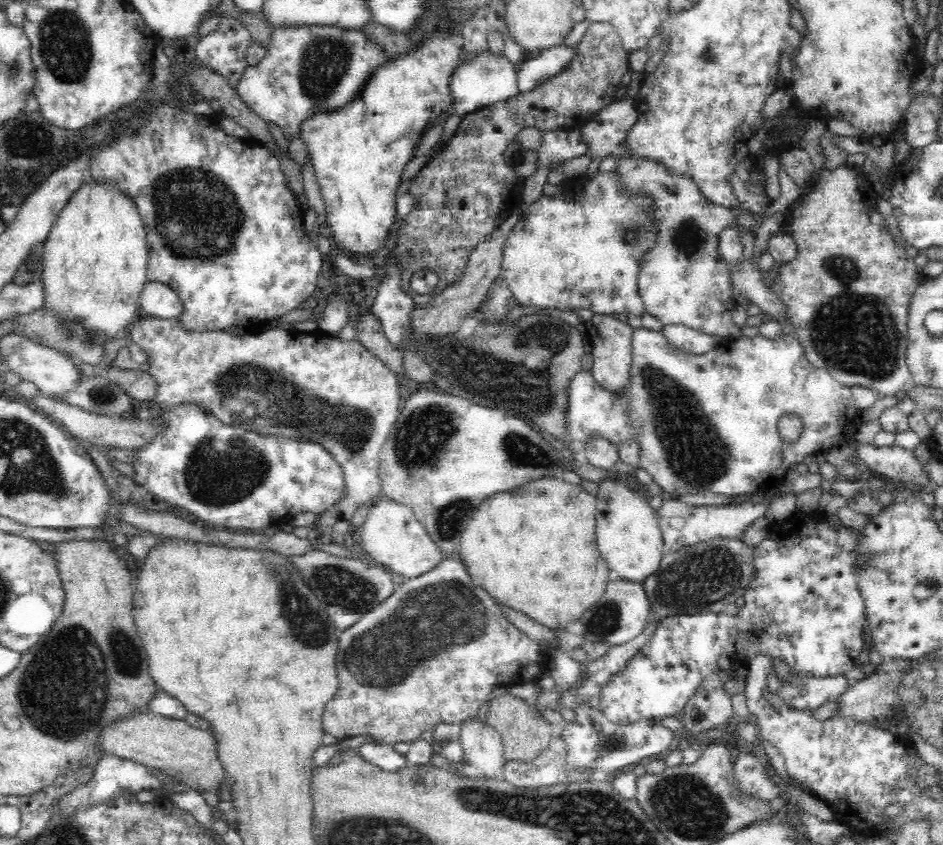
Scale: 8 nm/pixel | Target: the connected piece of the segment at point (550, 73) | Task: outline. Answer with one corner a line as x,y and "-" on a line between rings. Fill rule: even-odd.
558,45
544,49
535,57
526,58
517,71
517,87
521,94
534,90
539,84
550,80
570,61
573,61
577,46
568,48

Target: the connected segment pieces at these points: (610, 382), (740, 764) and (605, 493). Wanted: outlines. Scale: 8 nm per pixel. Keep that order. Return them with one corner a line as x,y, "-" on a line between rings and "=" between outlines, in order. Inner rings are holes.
600,314
594,315
592,320
584,322
584,324
587,326
586,339
592,348
593,367
590,370
592,376
602,388
617,396
628,386
630,380
633,329
628,323
624,324
616,317
=
740,752
736,762
732,762
732,780
739,787
744,798
754,798
759,802
776,803
776,796
782,799
780,788
770,780
766,768
758,758
=
604,478
598,486
598,496
596,496
596,540
598,540
598,550
602,554
602,558
610,568
609,580
630,581
634,583
642,583
648,578
658,567
663,555
663,538
660,527
656,522
656,512
648,506
648,500
640,494
634,492
630,488
620,488
622,484
626,484
624,480
616,480
616,478

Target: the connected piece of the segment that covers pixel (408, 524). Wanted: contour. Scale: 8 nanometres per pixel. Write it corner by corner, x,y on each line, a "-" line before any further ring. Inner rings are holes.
386,496
369,508
361,527
361,544
369,560
391,573
397,572
404,580
430,572
444,558
425,527
414,516
409,506
398,504

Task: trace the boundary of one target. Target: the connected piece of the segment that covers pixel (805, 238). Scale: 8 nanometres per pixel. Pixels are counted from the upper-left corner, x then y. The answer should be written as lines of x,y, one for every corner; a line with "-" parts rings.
848,166
838,167
834,172
824,169
822,174
818,175
818,182
815,182
815,187
811,186
806,189
804,195
804,204
794,210
792,222
790,222
789,227
785,228
786,234
794,240
796,247
798,247
798,254
796,254
796,258
793,261
781,263
779,266
779,279
771,288
771,291
788,309
786,310
786,315
792,321
795,335
804,349
806,358
815,367
828,370
844,386
860,385
878,392
882,396
894,396
900,389
902,390
906,381
911,378
906,364
908,310
911,305
912,295
924,277
916,267
914,259
908,257
905,250
895,244
894,238
888,233
888,229
884,225
876,226
870,222
870,213
875,211
876,199
879,193
874,190
872,184
861,171
852,170

